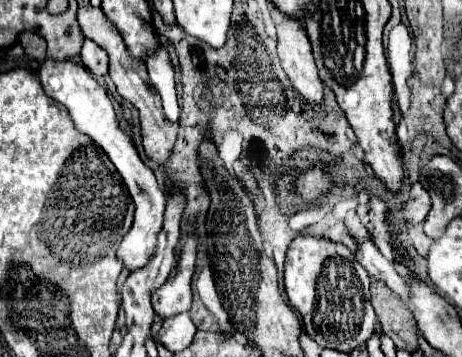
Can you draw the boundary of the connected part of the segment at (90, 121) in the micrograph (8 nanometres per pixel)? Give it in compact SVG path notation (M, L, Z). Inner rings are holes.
M44 59L40 63L38 79L40 79L48 97L52 97L54 101L68 107L76 129L80 133L88 135L90 139L94 139L94 143L98 143L104 149L104 153L108 155L108 159L114 163L120 177L124 179L124 185L128 187L128 193L130 193L134 207L136 207L134 209L134 223L132 223L130 233L124 237L122 245L118 247L116 257L120 257L120 261L124 263L128 273L148 265L148 257L152 257L152 249L156 249L156 233L160 233L160 225L164 219L166 197L160 191L150 167L142 163L132 139L120 129L106 89L92 77L92 73L88 73L82 65L76 65L72 61Z

